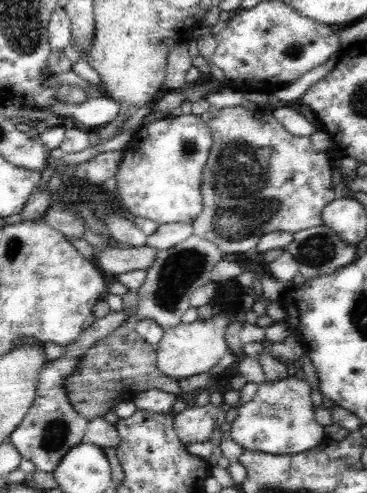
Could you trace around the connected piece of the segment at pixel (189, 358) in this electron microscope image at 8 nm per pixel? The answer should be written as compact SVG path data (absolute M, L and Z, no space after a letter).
M220 312L215 314L207 321L194 321L190 324L180 323L164 331L163 337L156 345L156 366L160 374L168 376L168 378L178 379L188 378L203 372L208 372L214 365L218 363L228 345L224 338L225 330L231 322L228 312Z

